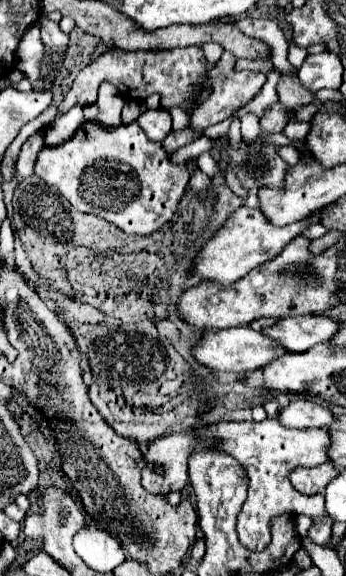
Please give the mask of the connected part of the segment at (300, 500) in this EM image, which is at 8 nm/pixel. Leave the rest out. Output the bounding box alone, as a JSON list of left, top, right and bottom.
[202,419,330,551]

